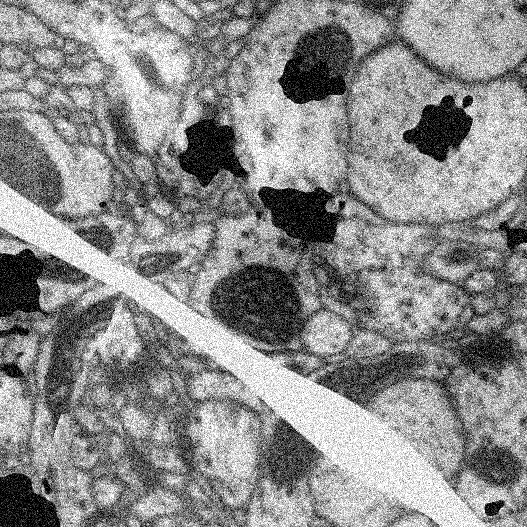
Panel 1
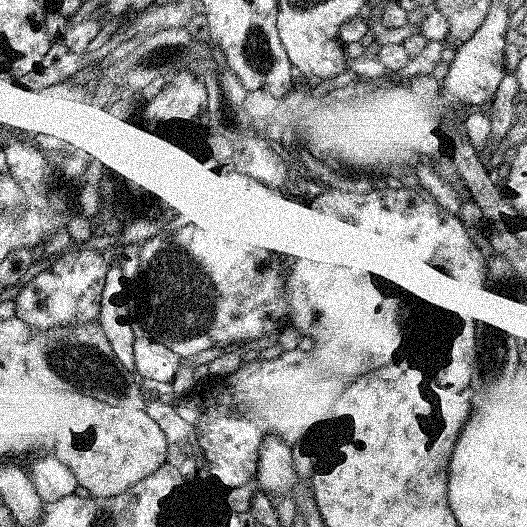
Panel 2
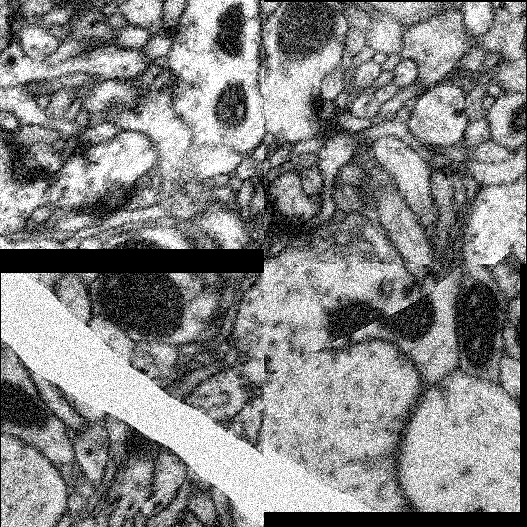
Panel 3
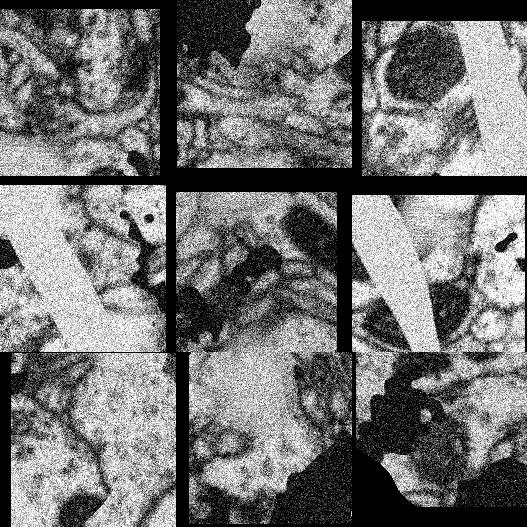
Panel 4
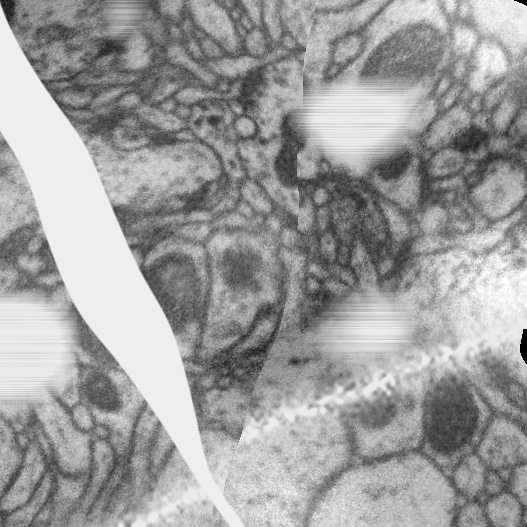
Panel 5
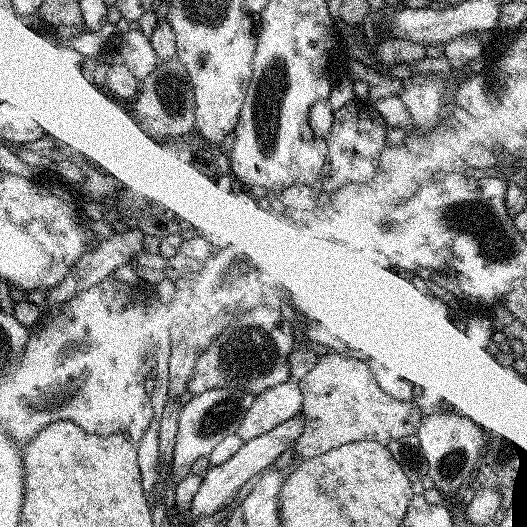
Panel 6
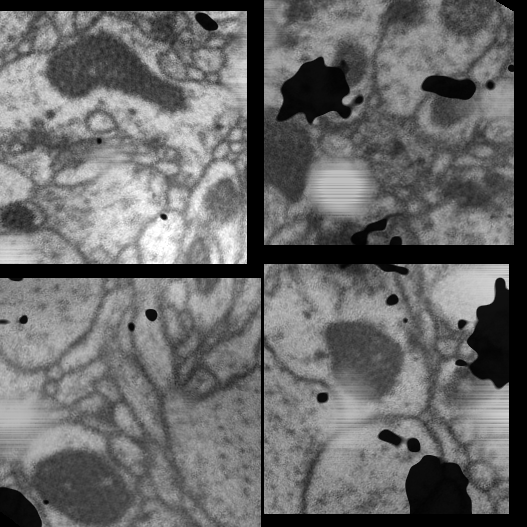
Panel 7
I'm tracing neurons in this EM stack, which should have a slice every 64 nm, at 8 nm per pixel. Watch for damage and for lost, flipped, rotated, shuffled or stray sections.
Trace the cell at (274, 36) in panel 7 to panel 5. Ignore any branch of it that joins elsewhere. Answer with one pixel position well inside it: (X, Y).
(213, 124)

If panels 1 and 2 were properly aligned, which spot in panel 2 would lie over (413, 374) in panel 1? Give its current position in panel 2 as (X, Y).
(161, 435)

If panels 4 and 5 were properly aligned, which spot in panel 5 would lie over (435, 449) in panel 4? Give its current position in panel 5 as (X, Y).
(398, 62)

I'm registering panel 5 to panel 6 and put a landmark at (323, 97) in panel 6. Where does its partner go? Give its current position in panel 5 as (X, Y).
(248, 116)

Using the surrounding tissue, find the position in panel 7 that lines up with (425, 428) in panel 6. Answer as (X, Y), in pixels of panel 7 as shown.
(19, 187)

